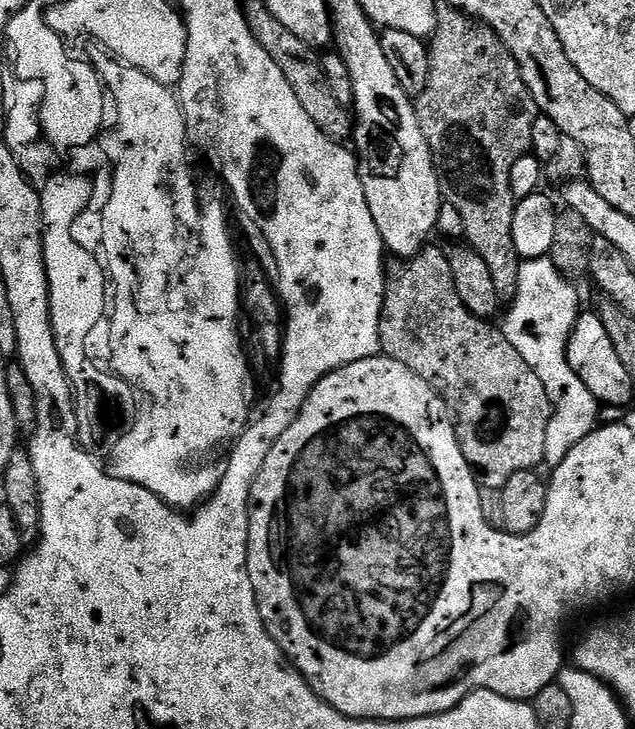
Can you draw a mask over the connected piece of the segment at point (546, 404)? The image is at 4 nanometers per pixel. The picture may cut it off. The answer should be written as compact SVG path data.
M425 246L417 256L412 256L408 260L392 258L387 261L384 273L384 305L380 315L380 350L383 355L402 362L402 366L414 370L414 374L418 374L418 378L425 380L441 396L448 406L448 411L454 417L456 437L460 443L460 449L466 458L466 462L472 465L481 489L493 488L493 490L499 490L506 486L506 482L514 474L531 472L544 464L546 430L552 417L552 403L546 394L546 386L542 386L538 374L534 374L534 370L530 370L530 366L526 366L522 354L518 354L518 350L514 350L514 346L510 346L510 342L504 336L503 331L487 320L479 320L477 316L472 316L470 310L466 310L466 306L462 306L462 298L458 298L458 290L454 290L454 274L450 274L450 262L445 249L443 247L441 249L432 247Z

